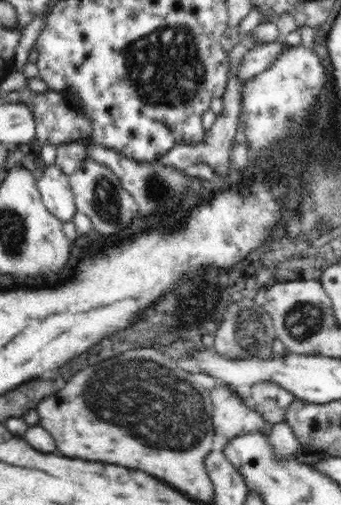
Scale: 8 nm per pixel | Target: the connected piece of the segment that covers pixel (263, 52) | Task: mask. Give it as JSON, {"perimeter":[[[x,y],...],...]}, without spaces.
{"perimeter":[[[280,39],[268,43],[259,42],[254,48],[248,50],[235,72],[235,75],[239,78],[239,83],[243,86],[244,82],[252,80],[254,76],[266,70],[276,60],[283,46],[284,42]]]}

